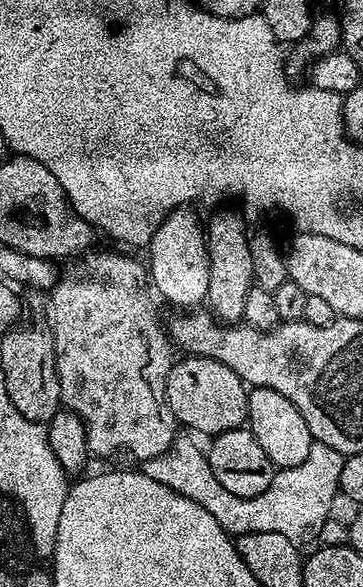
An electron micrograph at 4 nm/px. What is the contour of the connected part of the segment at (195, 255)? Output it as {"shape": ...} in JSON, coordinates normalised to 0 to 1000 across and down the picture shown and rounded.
{"shape":[[[504,349],[468,359],[441,376],[430,397],[413,405],[408,429],[408,475],[424,489],[479,521],[479,526],[534,526],[565,511],[573,499],[573,424],[559,375],[545,375]]]}

